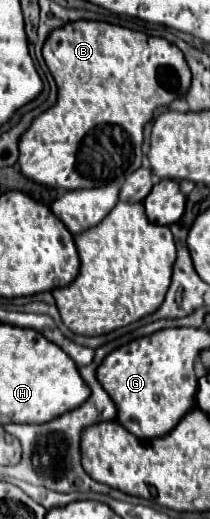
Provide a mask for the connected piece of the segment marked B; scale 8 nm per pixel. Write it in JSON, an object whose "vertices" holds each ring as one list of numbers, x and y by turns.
{"vertices":[[80,20,54,30,44,44,44,60,58,86,58,102,32,122,20,138,20,170,26,178,64,190,82,190,108,184,122,184,132,170,142,166,144,126,158,108,184,98,190,86,190,68,182,52,164,38,146,36,110,22]]}

